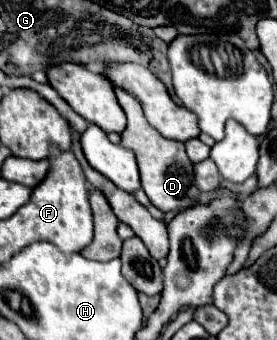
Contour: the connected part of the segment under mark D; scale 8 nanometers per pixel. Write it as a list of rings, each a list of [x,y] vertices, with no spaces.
[[[111,82],[111,86],[117,94],[117,102],[121,104],[121,108],[127,116],[127,126],[121,132],[121,144],[125,148],[133,150],[133,154],[137,158],[137,164],[139,164],[139,172],[141,172],[141,184],[143,184],[143,190],[149,196],[151,204],[157,206],[163,212],[189,208],[193,198],[199,194],[199,188],[197,188],[195,178],[193,178],[193,162],[189,160],[189,156],[185,152],[185,144],[161,136],[145,120],[145,114],[143,114],[143,108],[141,108],[139,100],[133,98],[131,94],[127,94],[123,88],[115,86],[113,82]]]

